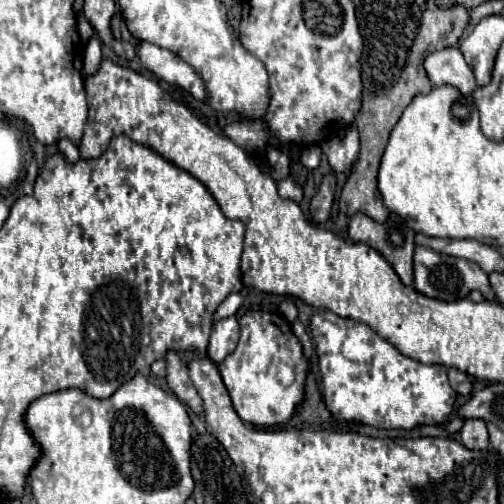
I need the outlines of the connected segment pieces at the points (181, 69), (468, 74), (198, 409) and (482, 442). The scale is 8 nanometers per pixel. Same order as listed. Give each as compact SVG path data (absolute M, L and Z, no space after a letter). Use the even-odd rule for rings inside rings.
M140 42L138 44L138 58L140 58L140 64L146 70L150 70L154 76L158 76L160 80L184 88L186 92L190 92L198 100L206 100L208 92L206 92L204 82L194 72L194 68L190 68L174 52L158 48L150 42Z
M450 46L444 50L432 52L424 60L424 70L426 70L432 86L450 84L450 86L456 86L462 94L470 94L478 86L472 70L466 64L458 46Z
M168 350L168 354L164 356L164 360L166 360L166 382L168 382L168 386L198 416L202 416L202 400L200 400L198 392L194 390L194 386L190 382L190 376L188 376L188 368L182 364L180 356L174 350Z
M466 420L460 430L460 440L470 450L486 450L488 448L488 430L484 420Z

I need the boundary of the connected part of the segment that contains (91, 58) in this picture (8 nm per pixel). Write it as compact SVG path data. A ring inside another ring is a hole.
M92 36L86 48L86 56L84 56L84 76L92 76L96 74L96 70L100 68L102 62L102 50L100 50L100 40L98 36Z

